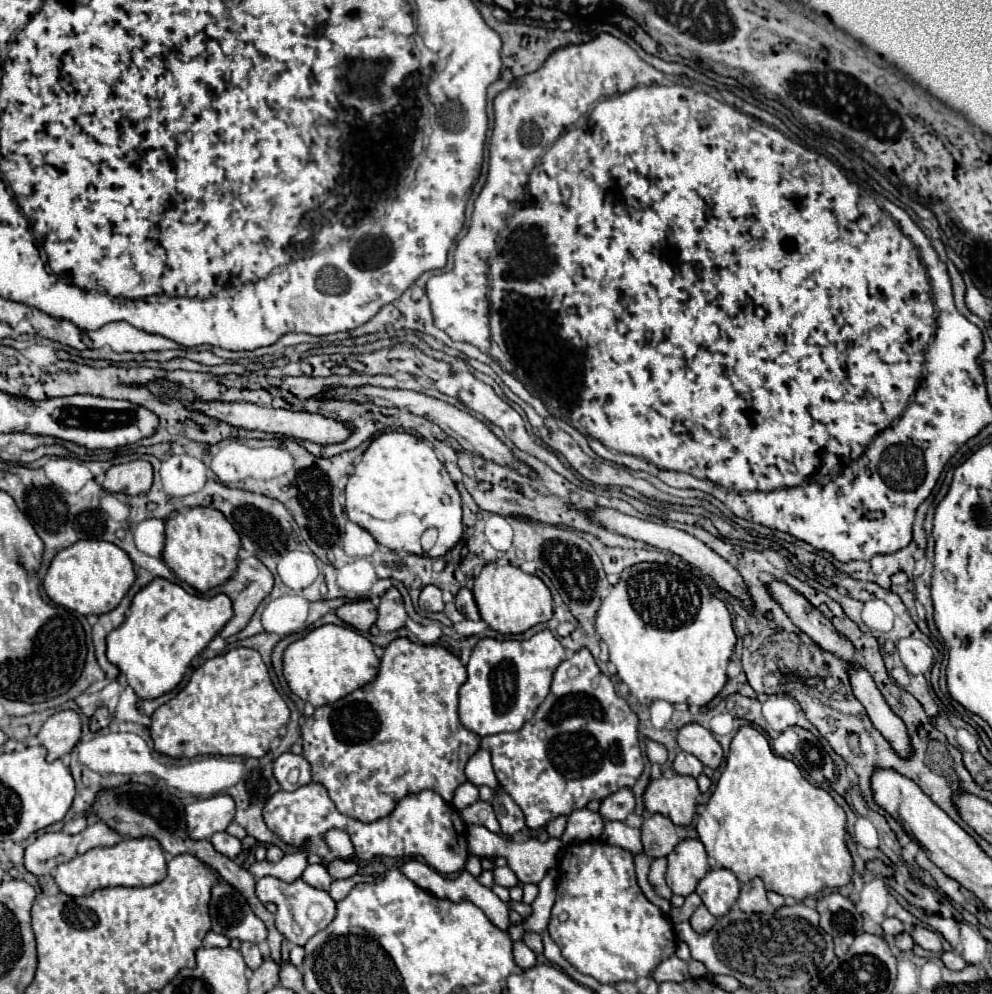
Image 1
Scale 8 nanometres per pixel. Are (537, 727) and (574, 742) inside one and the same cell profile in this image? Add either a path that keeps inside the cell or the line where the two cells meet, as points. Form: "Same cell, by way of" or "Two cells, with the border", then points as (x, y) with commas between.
Same cell, by way of (555, 732)

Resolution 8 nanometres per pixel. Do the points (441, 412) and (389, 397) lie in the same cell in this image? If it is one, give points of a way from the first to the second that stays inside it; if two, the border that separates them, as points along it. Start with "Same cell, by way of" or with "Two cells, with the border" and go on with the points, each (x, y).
Same cell, by way of (392, 397)

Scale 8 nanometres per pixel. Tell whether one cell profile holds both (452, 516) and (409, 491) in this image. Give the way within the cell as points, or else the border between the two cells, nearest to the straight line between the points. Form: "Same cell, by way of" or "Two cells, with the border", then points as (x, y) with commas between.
Same cell, by way of (431, 502)

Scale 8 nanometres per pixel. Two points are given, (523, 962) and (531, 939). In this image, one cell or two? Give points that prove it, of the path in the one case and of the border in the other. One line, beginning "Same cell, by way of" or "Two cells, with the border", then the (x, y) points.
Two cells, with the border (522, 941), (526, 946), (528, 946), (528, 948), (531, 948), (539, 956)

